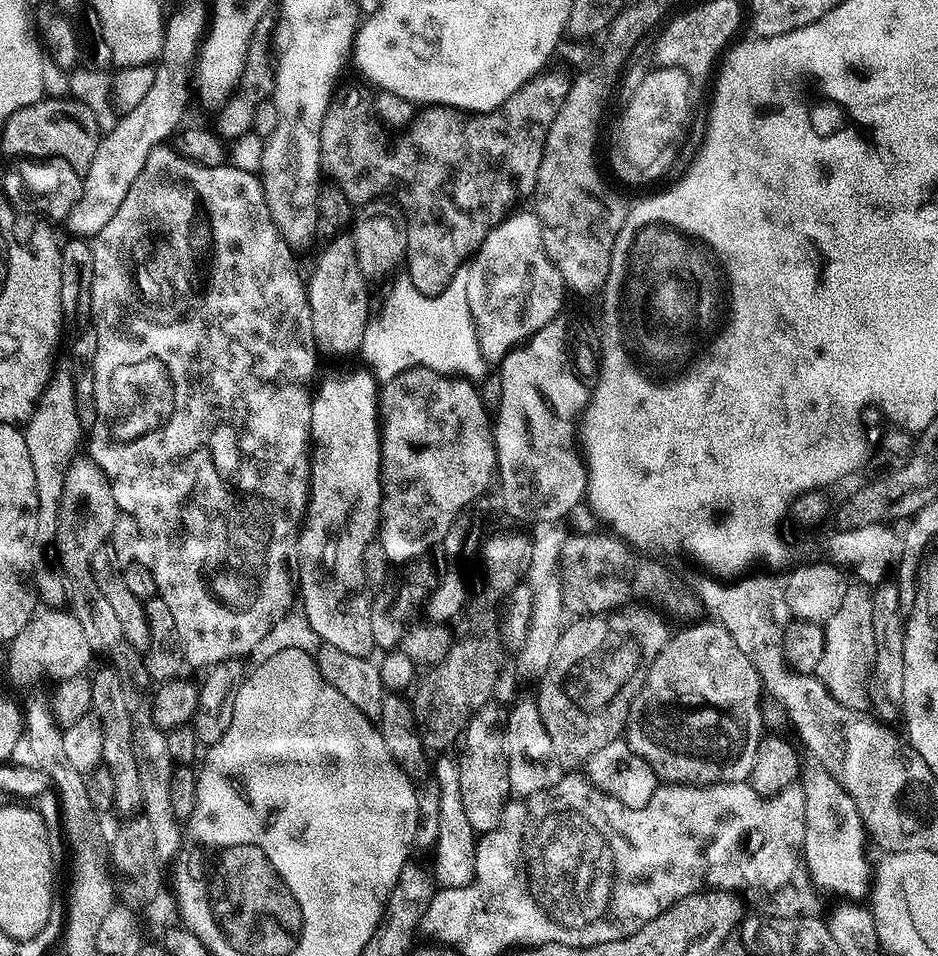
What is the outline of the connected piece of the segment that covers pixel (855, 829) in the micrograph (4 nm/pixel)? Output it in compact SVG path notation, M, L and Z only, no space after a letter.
M814 759L807 761L802 783L806 794L802 857L809 878L824 892L837 892L840 898L852 902L858 902L856 900L863 896L865 899L870 892L870 864L868 868L868 856L864 853L866 829L858 814L858 806L854 806L850 794L846 794L840 783Z

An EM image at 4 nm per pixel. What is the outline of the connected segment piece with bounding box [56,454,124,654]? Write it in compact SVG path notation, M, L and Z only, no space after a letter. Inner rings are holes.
M77 455L62 473L64 497L60 500L62 520L56 526L56 566L63 578L64 598L69 611L82 625L86 641L93 653L100 654L114 651L118 646L121 647L124 641L119 619L111 609L110 602L102 598L98 584L94 582L93 571L90 570L90 556L102 546L103 537L104 540L111 537L113 526L110 522L117 519L118 509L106 474L102 474L100 467L91 458L83 455ZM100 520L105 520L105 524L94 524Z

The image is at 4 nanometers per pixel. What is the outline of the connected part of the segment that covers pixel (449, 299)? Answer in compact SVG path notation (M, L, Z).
M400 274L392 284L392 293L388 296L388 305L385 306L380 321L376 321L376 318L369 319L364 328L358 352L360 356L364 355L365 362L369 364L365 365L380 382L390 381L412 368L428 368L431 372L445 374L472 374L468 372L478 371L480 364L482 365L482 357L470 306L466 302L466 279L454 278L437 296L423 296L412 285L407 274Z

